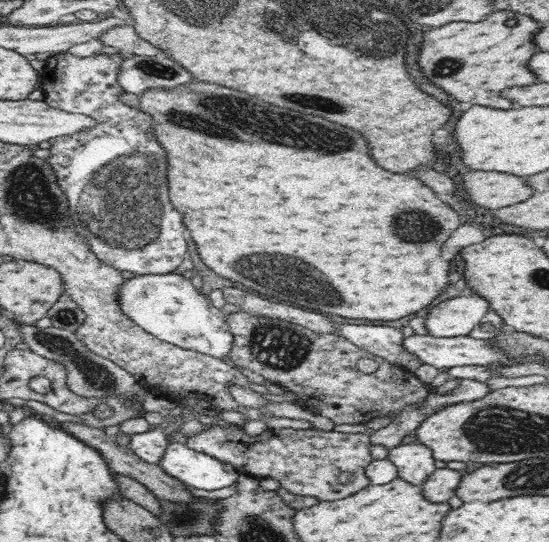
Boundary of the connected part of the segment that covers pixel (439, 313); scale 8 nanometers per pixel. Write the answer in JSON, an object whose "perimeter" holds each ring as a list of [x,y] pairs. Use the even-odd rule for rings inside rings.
{"perimeter":[[[464,295],[438,303],[424,319],[428,335],[434,337],[467,336],[488,313],[480,297]]]}

